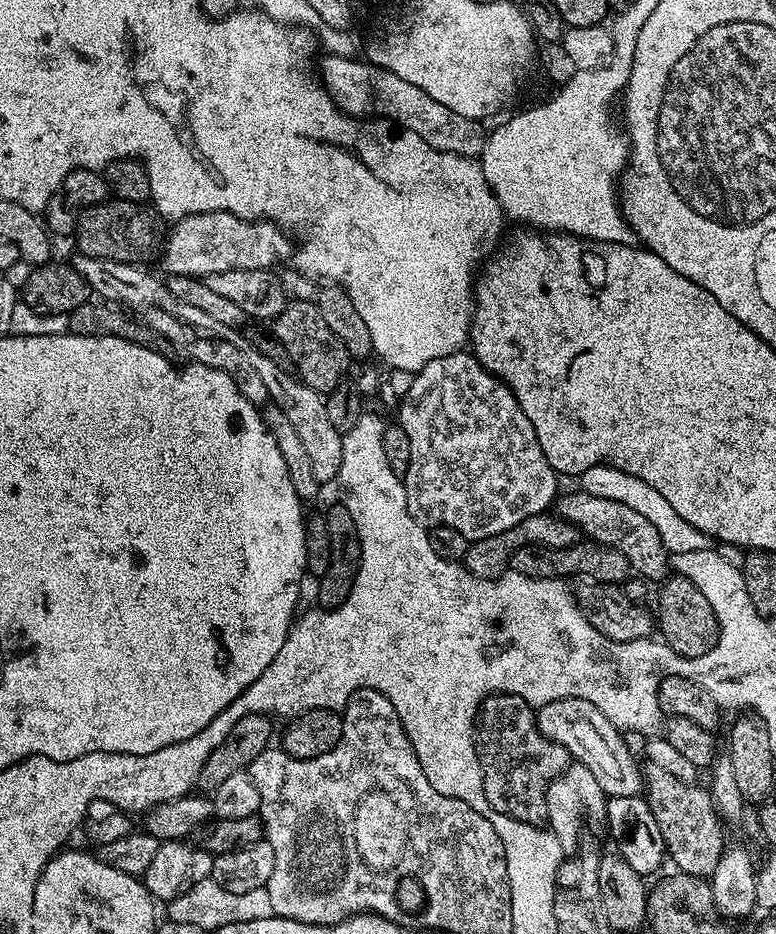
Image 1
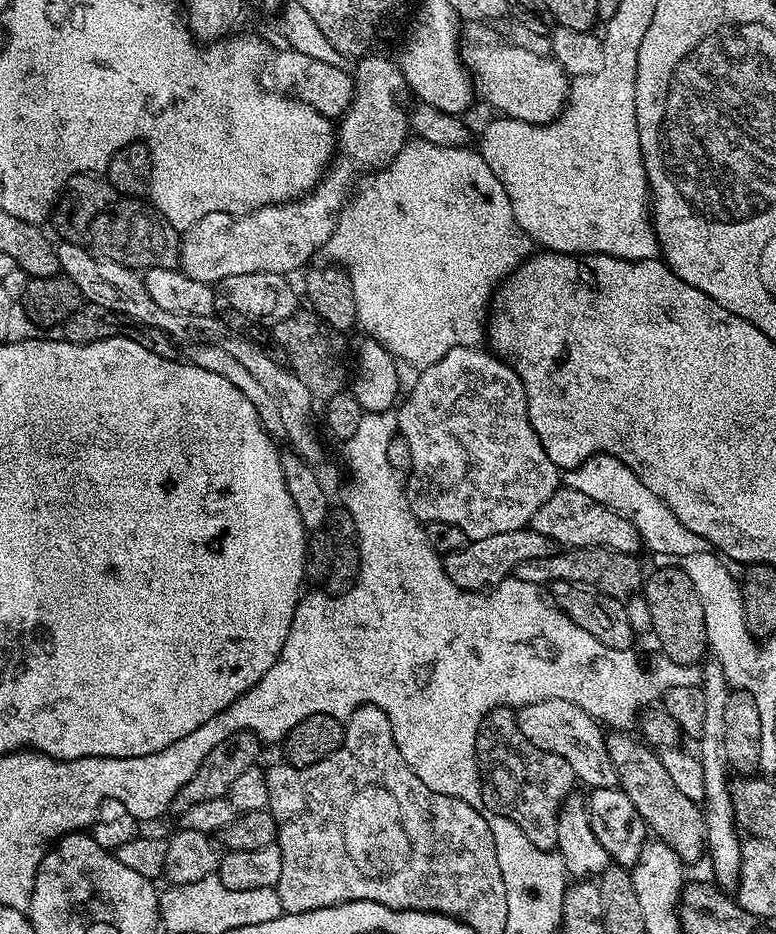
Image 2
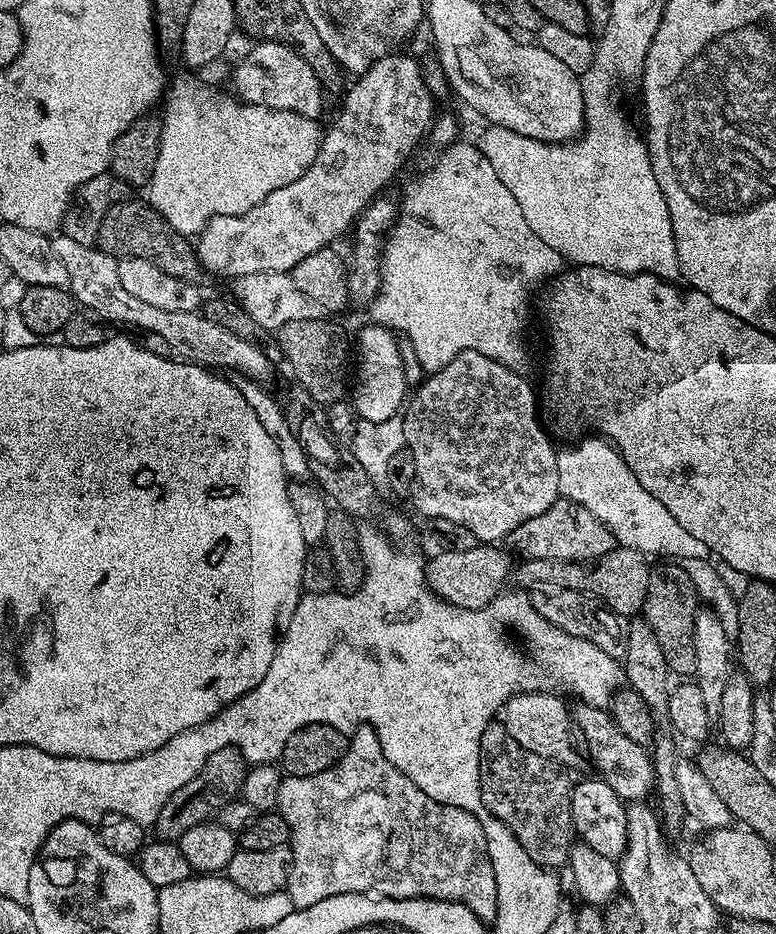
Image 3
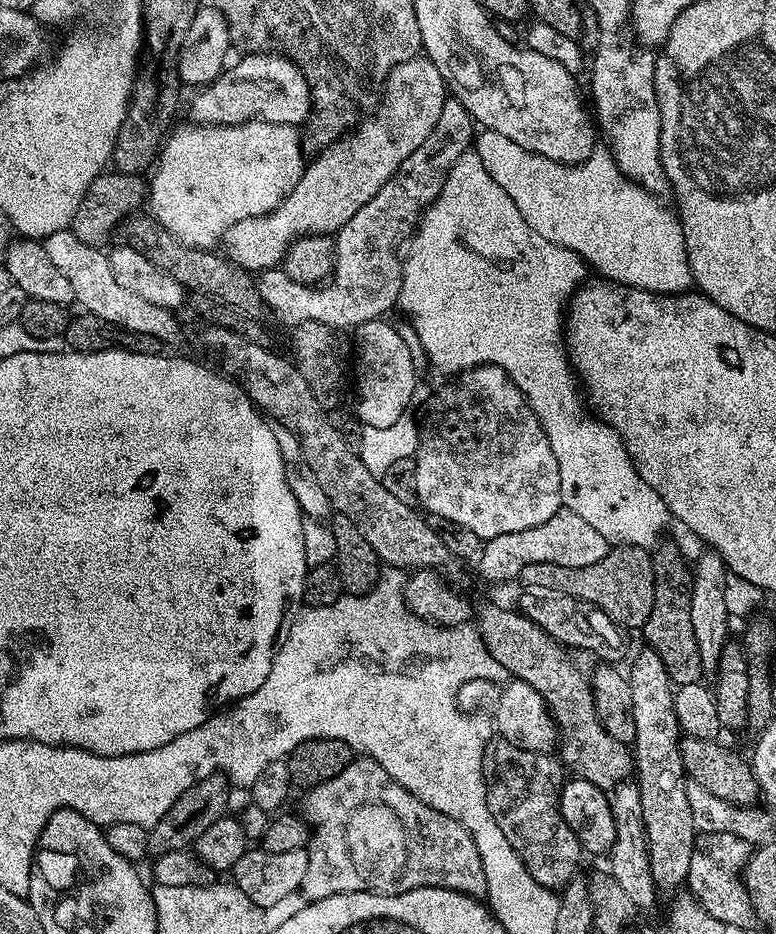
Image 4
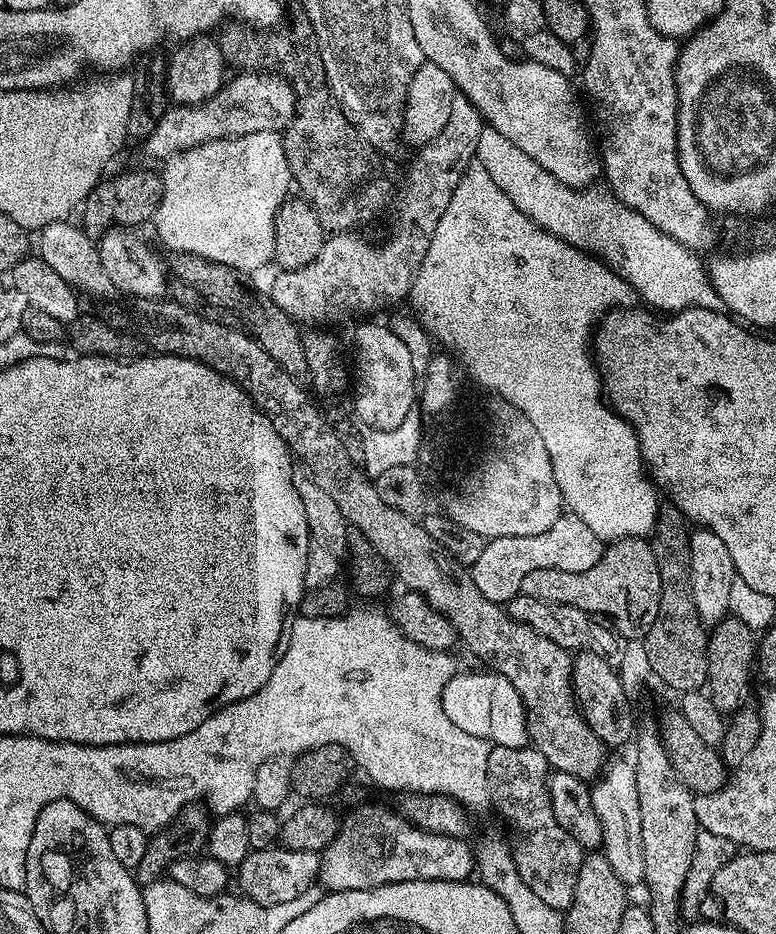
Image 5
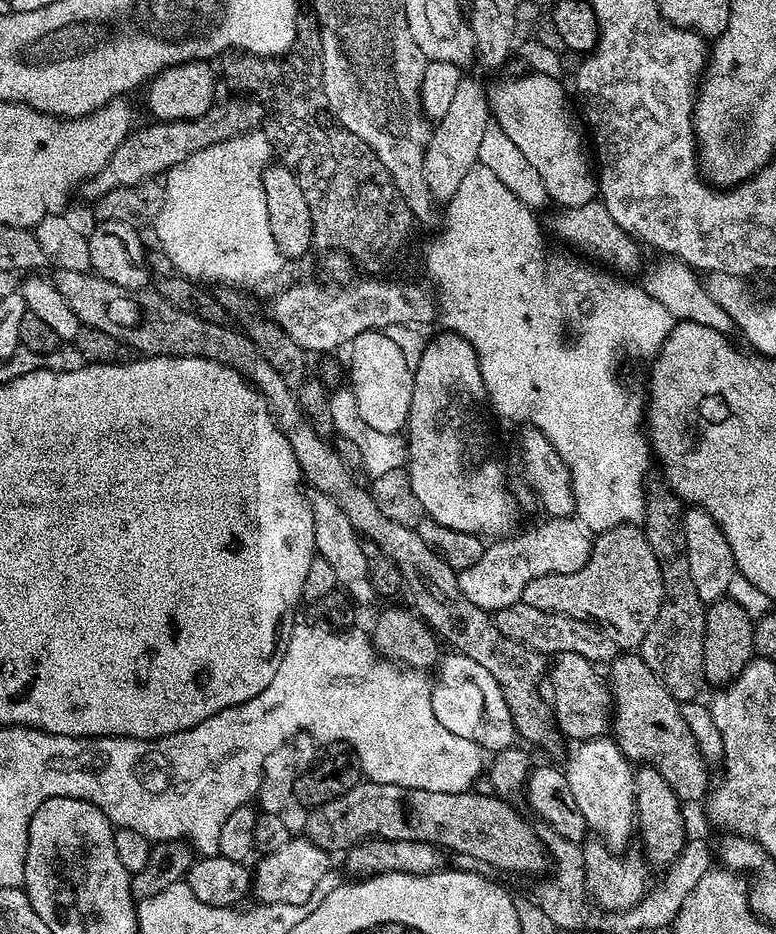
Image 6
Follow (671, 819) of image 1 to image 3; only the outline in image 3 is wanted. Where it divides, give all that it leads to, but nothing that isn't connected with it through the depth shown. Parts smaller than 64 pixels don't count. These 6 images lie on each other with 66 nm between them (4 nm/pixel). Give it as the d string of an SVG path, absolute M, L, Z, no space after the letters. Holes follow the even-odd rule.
M583 702L577 703L575 706L577 708L574 708L574 724L575 727L578 729L579 735L582 737L582 740L583 740L582 735L584 735L584 740L586 743L588 743L588 752L590 755L592 755L592 760L594 763L596 763L597 770L600 771L597 772L599 779L606 781L606 783L608 783L608 785L610 786L610 790L614 790L614 794L618 794L620 796L621 801L624 802L647 801L649 799L647 796L650 795L651 797L656 787L655 766L652 764L652 756L650 755L649 749L647 747L640 745L638 742L634 742L633 739L628 738L626 734L623 733L622 730L619 729L618 725L613 720L611 711L602 708L595 708L594 706L590 706L589 704L585 704Z

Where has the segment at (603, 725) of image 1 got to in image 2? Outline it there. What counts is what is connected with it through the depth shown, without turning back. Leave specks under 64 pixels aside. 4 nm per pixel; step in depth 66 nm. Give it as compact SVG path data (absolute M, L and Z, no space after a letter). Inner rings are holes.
M547 700L525 704L516 712L518 726L522 734L542 750L552 751L570 762L576 780L582 785L593 788L614 788L618 781L616 771L610 762L610 754L605 733L600 733L601 725L582 706L574 706L574 702L565 700Z

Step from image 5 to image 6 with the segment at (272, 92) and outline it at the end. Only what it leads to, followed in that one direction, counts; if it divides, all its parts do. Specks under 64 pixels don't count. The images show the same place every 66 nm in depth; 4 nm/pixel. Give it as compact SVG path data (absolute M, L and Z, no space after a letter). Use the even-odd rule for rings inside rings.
M251 99L228 100L225 104L217 103L211 110L196 120L174 120L171 122L151 122L145 128L129 131L125 136L122 146L114 150L110 162L102 166L94 178L90 178L82 186L82 193L89 202L102 199L107 192L115 188L134 188L138 184L145 184L147 180L160 178L167 173L169 168L178 166L186 158L198 154L211 144L223 140L230 140L233 136L247 133L251 124L260 120L260 112L251 104Z

